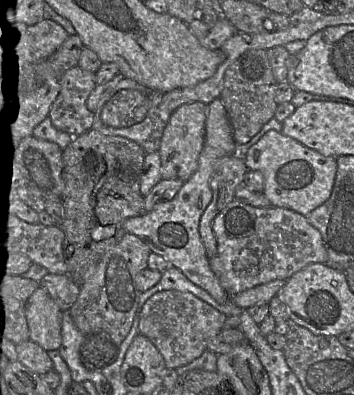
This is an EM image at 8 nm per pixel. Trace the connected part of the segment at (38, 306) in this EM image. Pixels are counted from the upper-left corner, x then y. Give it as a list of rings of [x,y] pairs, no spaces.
[[[40,285],[27,301],[25,317],[29,340],[45,351],[59,350],[62,343],[63,311]]]

